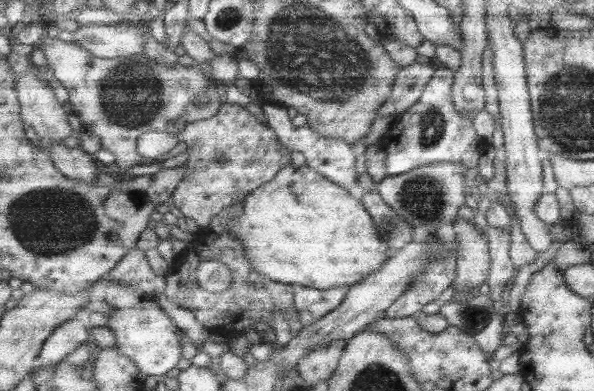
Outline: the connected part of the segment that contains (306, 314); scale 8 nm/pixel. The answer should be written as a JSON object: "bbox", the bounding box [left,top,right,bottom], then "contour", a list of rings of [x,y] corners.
{"bbox":[295,286,347,326],"contour":[[[295,286],[295,308],[301,314],[301,320],[305,326],[315,324],[317,320],[329,316],[329,312],[335,312],[345,302],[347,286],[319,290],[319,288],[303,288]]]}

